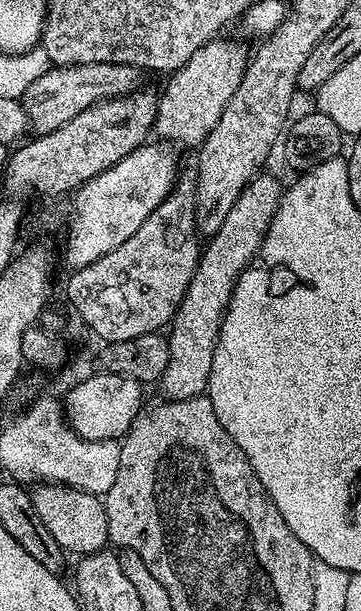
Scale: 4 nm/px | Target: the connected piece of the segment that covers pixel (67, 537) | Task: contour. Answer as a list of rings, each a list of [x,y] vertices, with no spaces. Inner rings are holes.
[[[37,483],[31,489],[34,510],[38,510],[38,518],[46,530],[63,548],[65,553],[76,552],[77,557],[89,556],[95,552],[105,551],[109,547],[108,523],[106,522],[106,506],[103,499],[86,490],[67,488],[64,484]]]

